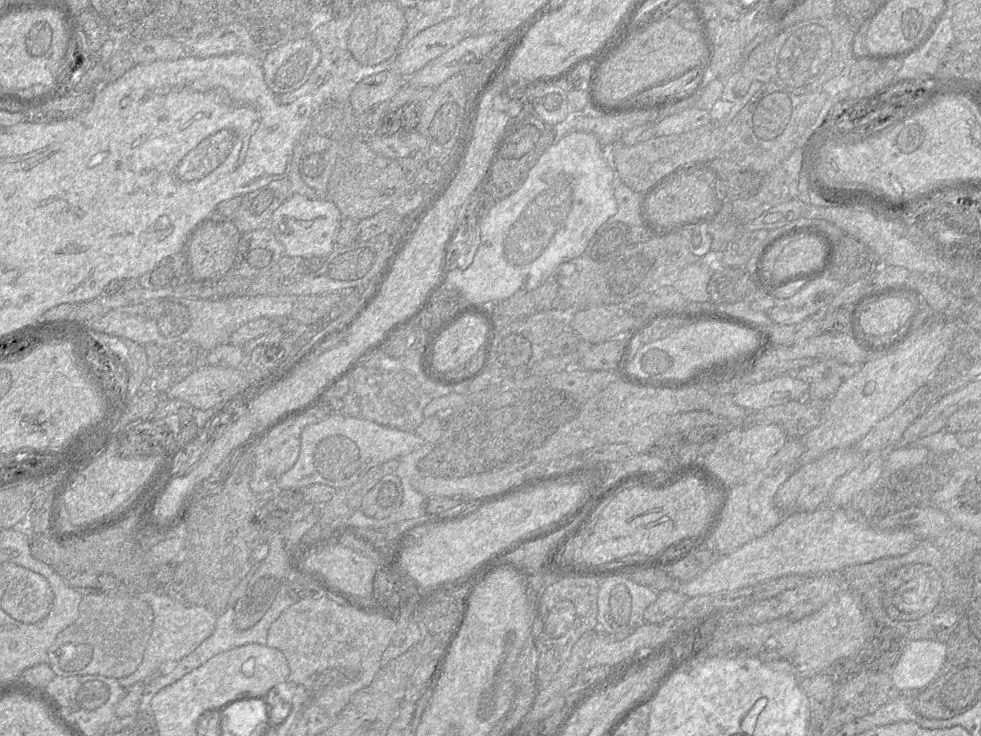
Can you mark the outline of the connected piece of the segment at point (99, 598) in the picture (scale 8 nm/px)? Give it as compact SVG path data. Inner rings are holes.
M136 594L82 595L78 618L58 634L48 649L47 664L56 676L100 675L120 679L132 674L140 665L153 625L153 611Z

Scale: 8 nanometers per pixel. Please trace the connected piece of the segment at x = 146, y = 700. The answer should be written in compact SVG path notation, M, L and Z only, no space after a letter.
M261 541L253 551L253 564L251 569L249 570L247 575L241 580L241 582L237 585L237 587L232 591L229 597L226 611L221 616L217 616L214 632L207 639L205 639L192 653L182 658L168 674L162 675L156 679L149 679L145 682L145 689L143 691L141 703L139 705L137 713L151 713L151 700L158 691L160 691L162 688L166 686L175 683L186 674L203 665L205 662L207 662L215 655L251 643L266 645L267 633L271 624L280 616L280 614L286 608L288 608L296 602L290 597L288 593L288 581L285 585L281 586L270 608L253 627L247 630L239 630L235 627L235 604L244 594L249 581L256 572L257 565L266 557L266 554L267 543Z

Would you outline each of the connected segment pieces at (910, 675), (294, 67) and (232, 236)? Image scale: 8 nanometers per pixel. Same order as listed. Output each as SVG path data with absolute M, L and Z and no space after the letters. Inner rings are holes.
M934 640L911 641L891 672L900 692L920 692L940 676L946 661L946 643Z
M310 37L297 39L262 54L265 82L277 95L300 88L311 77L321 53Z
M208 223L201 227L190 245L190 265L198 278L224 273L235 262L239 232L231 223Z

